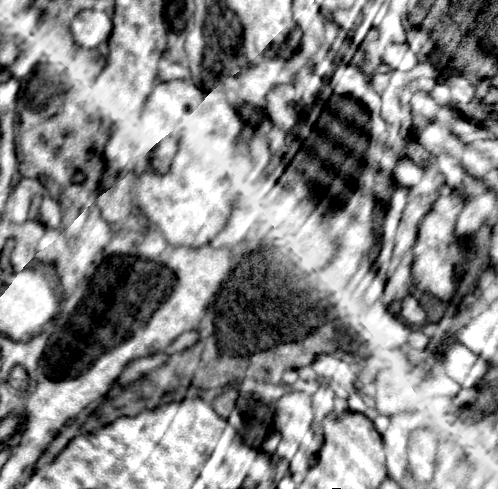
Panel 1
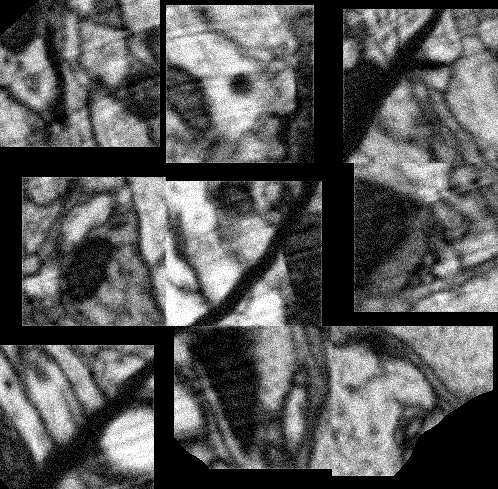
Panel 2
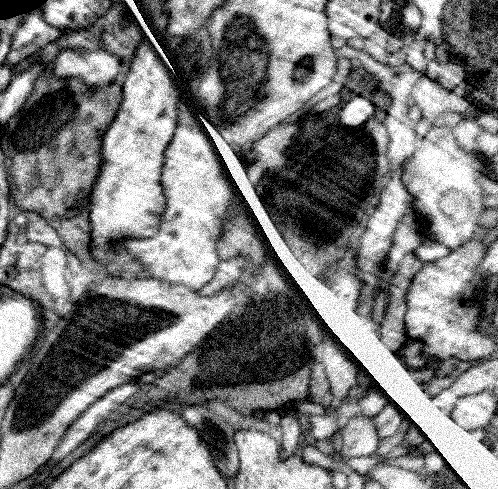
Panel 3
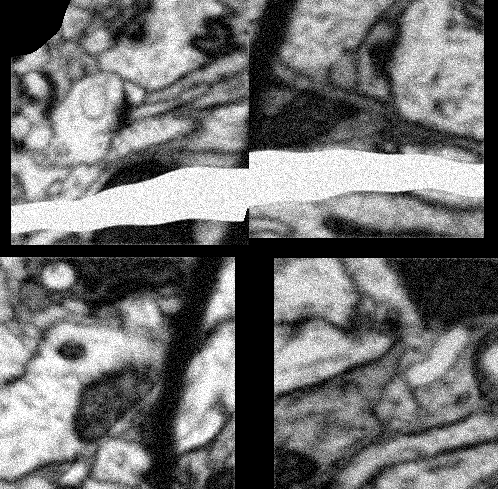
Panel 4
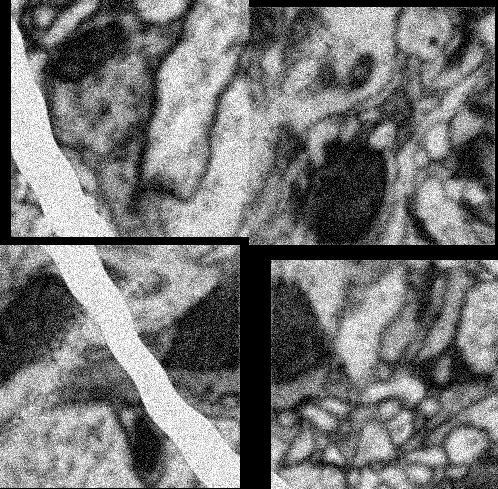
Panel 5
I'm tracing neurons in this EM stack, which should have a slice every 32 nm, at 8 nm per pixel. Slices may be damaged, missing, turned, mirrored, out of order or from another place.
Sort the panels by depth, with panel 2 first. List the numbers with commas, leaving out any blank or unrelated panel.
2, 4, 3, 5, 1

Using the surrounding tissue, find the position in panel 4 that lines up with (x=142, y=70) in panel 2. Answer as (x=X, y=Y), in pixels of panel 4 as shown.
(x=135, y=430)

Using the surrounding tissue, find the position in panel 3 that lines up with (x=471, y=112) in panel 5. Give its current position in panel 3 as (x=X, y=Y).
(x=442, y=62)

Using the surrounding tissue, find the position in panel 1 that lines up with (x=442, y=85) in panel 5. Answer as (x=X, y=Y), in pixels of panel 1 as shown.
(x=373, y=21)

